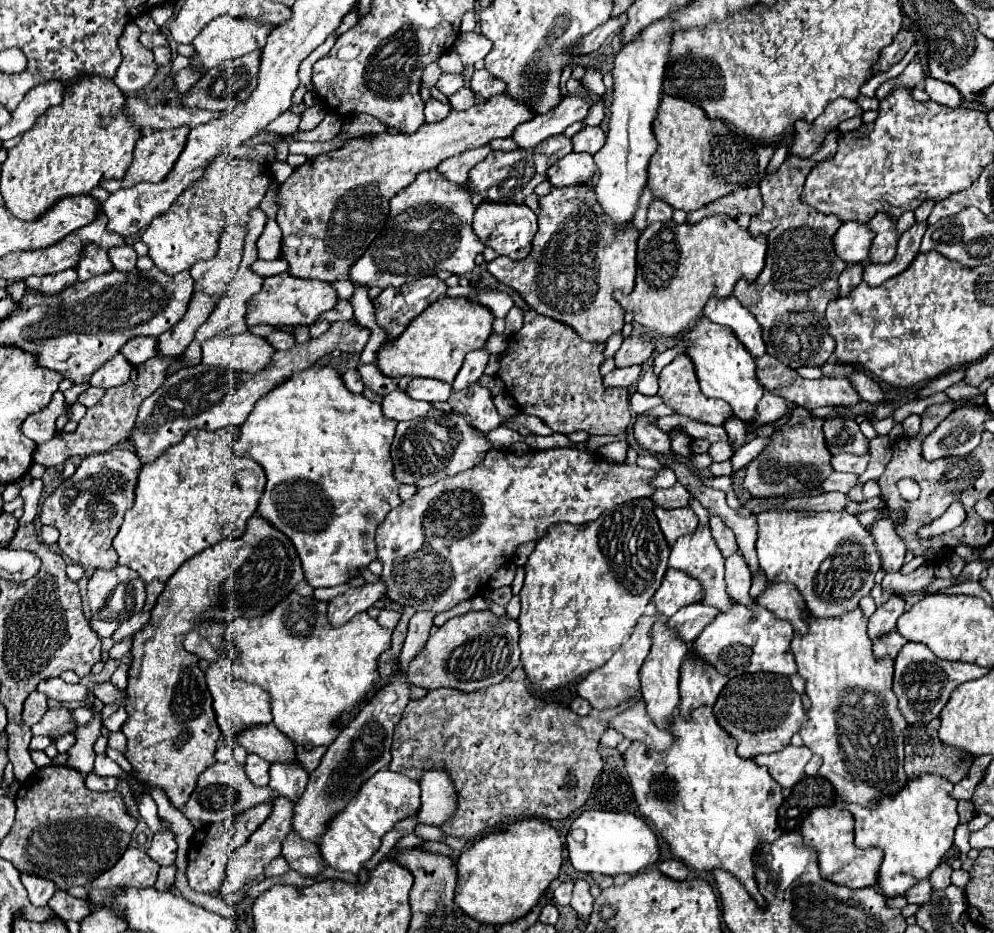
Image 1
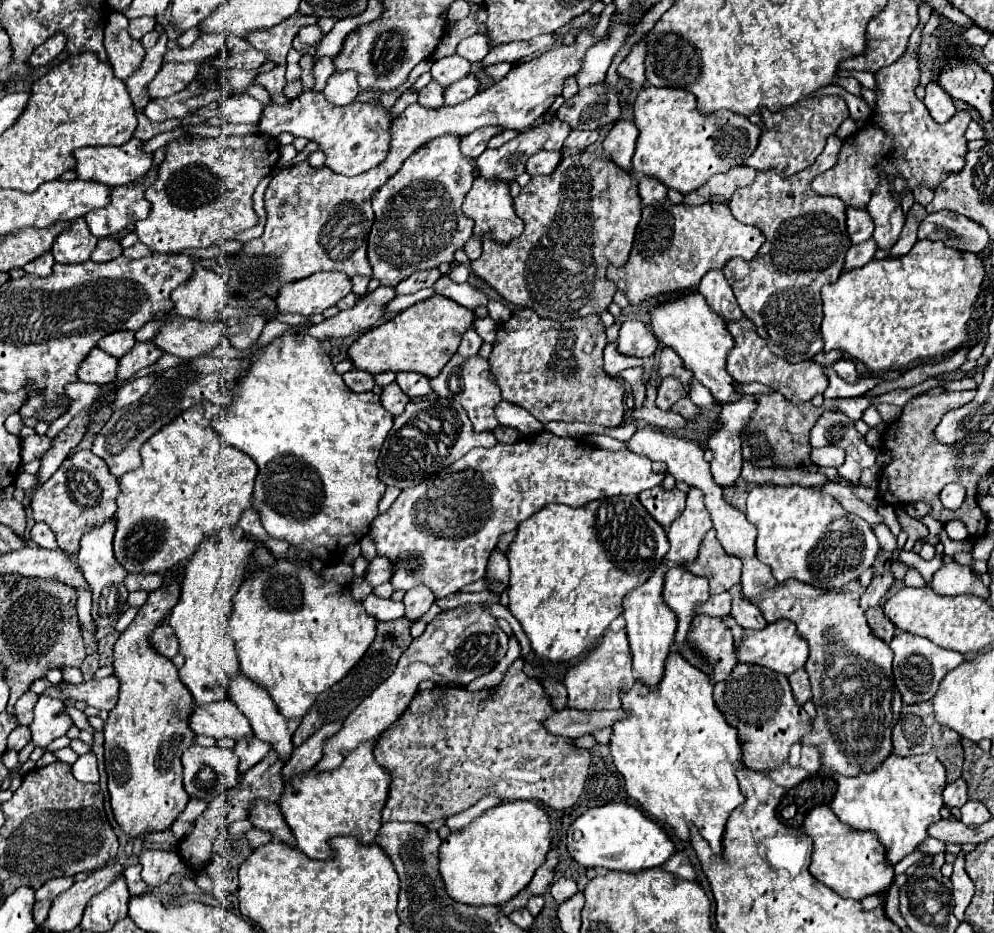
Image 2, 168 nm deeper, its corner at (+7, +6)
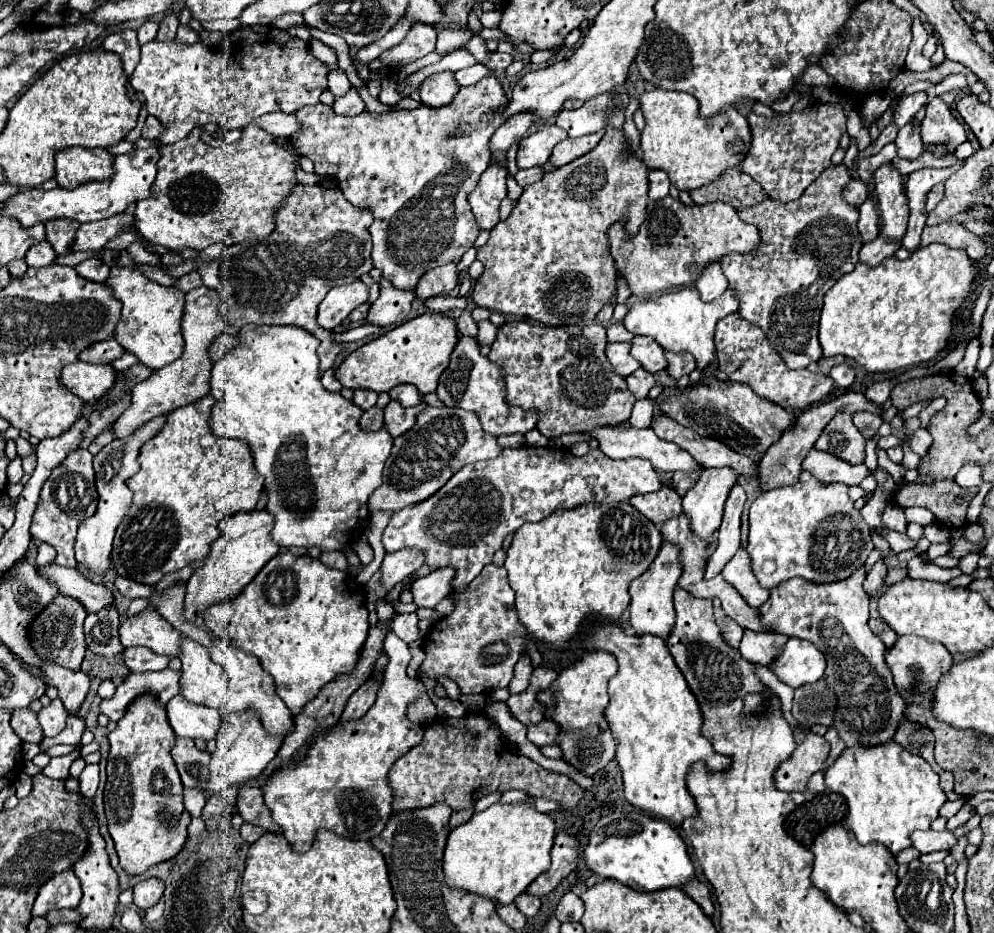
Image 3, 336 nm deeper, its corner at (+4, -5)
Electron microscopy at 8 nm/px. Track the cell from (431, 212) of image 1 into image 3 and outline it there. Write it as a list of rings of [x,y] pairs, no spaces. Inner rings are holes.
[[[484,77],[482,81],[460,87],[452,105],[434,109],[434,107],[418,107],[418,109],[398,109],[390,113],[372,113],[362,111],[354,117],[342,117],[332,111],[330,105],[316,103],[310,107],[302,107],[294,113],[300,123],[300,131],[296,131],[288,141],[300,151],[300,155],[312,159],[314,171],[318,175],[334,175],[338,187],[344,197],[358,205],[368,207],[374,213],[374,223],[370,225],[372,235],[372,261],[374,267],[382,271],[382,277],[388,279],[396,289],[408,291],[418,285],[418,279],[434,267],[458,263],[462,255],[474,245],[480,229],[468,205],[468,193],[472,193],[478,185],[480,175],[486,171],[490,163],[488,155],[488,139],[504,119],[480,119],[488,109],[496,111],[496,107],[504,107],[506,95],[496,77]],[[456,127],[466,127],[470,133],[452,135]]]

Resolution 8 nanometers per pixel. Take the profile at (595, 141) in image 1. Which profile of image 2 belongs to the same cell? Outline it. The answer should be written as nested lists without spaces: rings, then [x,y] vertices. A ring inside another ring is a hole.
[[[571,130],[569,136],[565,138],[563,148],[569,148],[569,150],[585,150],[593,142],[597,142],[597,138],[599,138],[599,132],[597,130]]]

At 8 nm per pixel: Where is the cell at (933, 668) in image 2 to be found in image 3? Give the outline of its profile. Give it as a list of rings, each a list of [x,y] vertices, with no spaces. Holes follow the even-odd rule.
[[[914,635],[898,637],[894,647],[888,649],[886,663],[888,663],[890,671],[892,671],[896,689],[900,691],[900,695],[904,699],[910,699],[914,695],[922,695],[922,693],[928,693],[928,691],[934,691],[936,685],[940,683],[940,679],[954,665],[952,655],[940,643],[932,643],[928,639],[920,639],[920,637],[914,637]]]

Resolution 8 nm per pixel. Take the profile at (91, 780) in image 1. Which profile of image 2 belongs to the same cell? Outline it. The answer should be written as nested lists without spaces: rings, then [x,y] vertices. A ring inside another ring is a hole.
[[[87,752],[79,756],[79,760],[73,764],[73,776],[79,782],[99,782],[99,772],[97,772],[97,758],[93,752]]]

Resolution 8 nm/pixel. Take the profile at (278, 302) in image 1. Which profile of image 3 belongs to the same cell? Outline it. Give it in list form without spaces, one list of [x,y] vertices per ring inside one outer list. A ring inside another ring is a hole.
[[[354,281],[350,285],[332,287],[328,295],[318,305],[318,325],[332,331],[336,329],[342,319],[348,317],[358,305],[368,299],[368,287],[362,281]]]

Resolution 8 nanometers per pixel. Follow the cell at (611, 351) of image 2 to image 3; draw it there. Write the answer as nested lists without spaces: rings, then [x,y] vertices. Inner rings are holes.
[[[608,343],[606,355],[614,373],[620,377],[628,377],[640,367],[640,363],[636,363],[636,359],[630,355],[630,343]]]

